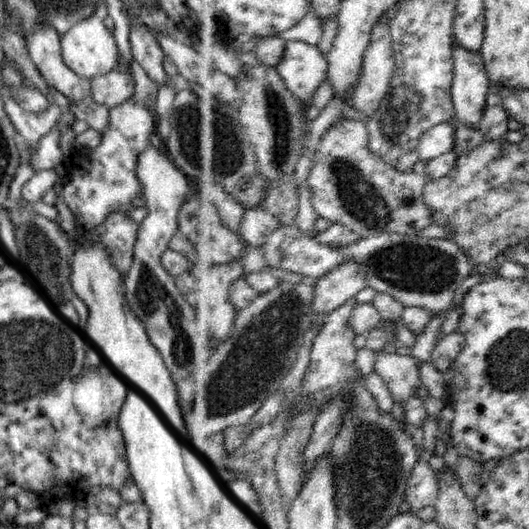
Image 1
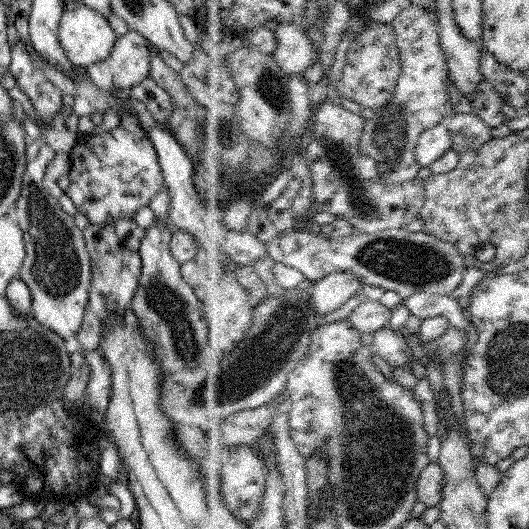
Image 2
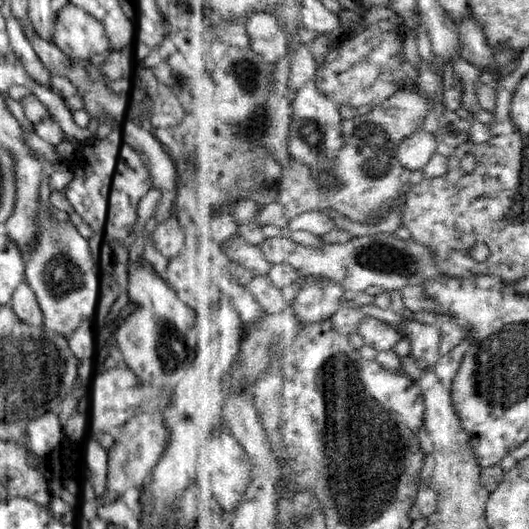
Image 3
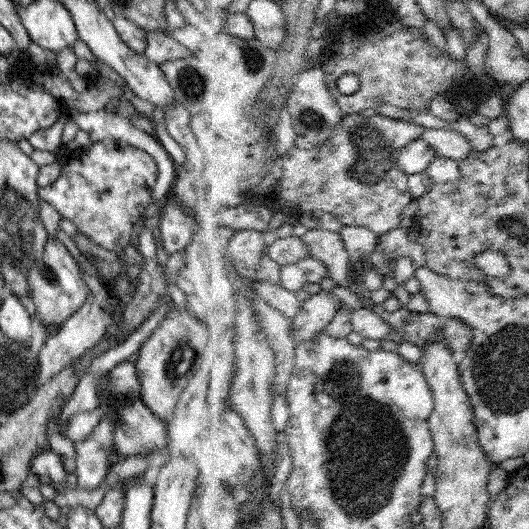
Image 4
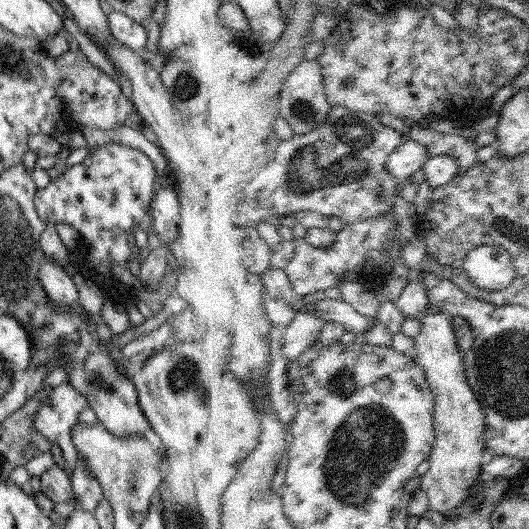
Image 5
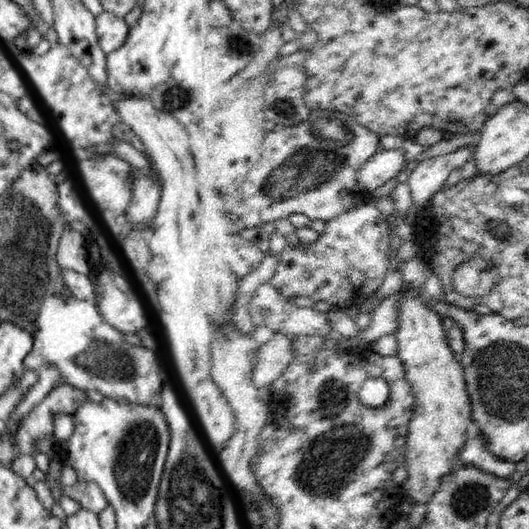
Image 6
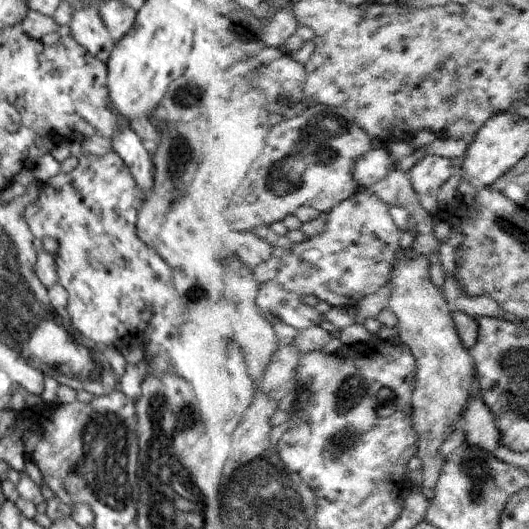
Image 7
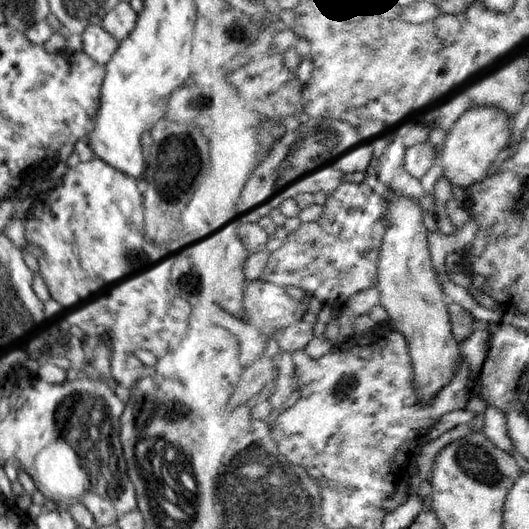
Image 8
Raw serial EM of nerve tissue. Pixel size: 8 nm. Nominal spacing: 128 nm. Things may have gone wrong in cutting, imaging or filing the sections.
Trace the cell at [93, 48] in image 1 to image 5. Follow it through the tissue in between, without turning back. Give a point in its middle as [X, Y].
[21, 11]

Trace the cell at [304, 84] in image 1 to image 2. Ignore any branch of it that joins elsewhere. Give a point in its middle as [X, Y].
[298, 55]

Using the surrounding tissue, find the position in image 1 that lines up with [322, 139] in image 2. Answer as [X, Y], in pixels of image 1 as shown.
[319, 142]

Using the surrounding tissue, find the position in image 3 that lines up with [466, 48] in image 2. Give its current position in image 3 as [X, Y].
[460, 48]

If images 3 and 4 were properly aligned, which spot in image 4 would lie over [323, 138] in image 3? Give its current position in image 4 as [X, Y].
[332, 138]

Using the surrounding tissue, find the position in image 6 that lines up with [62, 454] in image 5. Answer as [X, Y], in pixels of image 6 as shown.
[74, 448]

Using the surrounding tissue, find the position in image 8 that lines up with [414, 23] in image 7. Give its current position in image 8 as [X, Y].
[421, 35]

